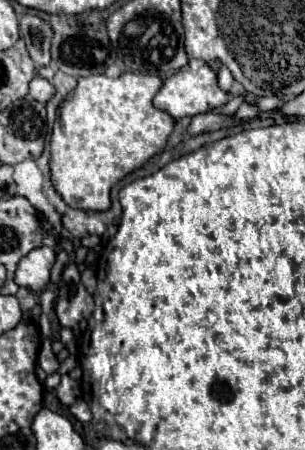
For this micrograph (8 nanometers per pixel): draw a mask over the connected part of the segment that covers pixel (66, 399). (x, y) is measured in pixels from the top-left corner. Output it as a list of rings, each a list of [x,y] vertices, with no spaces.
[[[62,375],[62,381],[60,381],[60,385],[56,387],[56,395],[58,395],[58,399],[60,399],[60,403],[62,403],[64,407],[70,407],[70,405],[74,403],[72,383],[74,383],[74,381],[72,381],[68,375]]]

